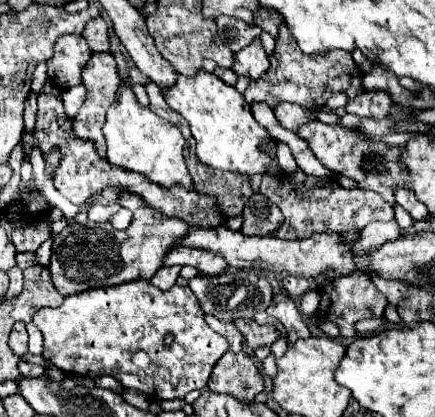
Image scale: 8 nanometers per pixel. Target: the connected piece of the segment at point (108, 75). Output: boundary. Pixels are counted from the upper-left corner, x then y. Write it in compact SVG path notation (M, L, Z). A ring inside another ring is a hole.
M94 53L92 59L86 63L86 67L82 69L82 83L86 87L86 101L80 107L76 119L72 119L72 131L78 139L84 141L92 141L96 145L96 153L98 157L106 159L106 141L102 135L102 125L104 125L104 117L106 117L106 109L114 103L116 93L120 89L120 85L124 83L124 79L118 73L118 65L114 61L114 57L110 53Z

